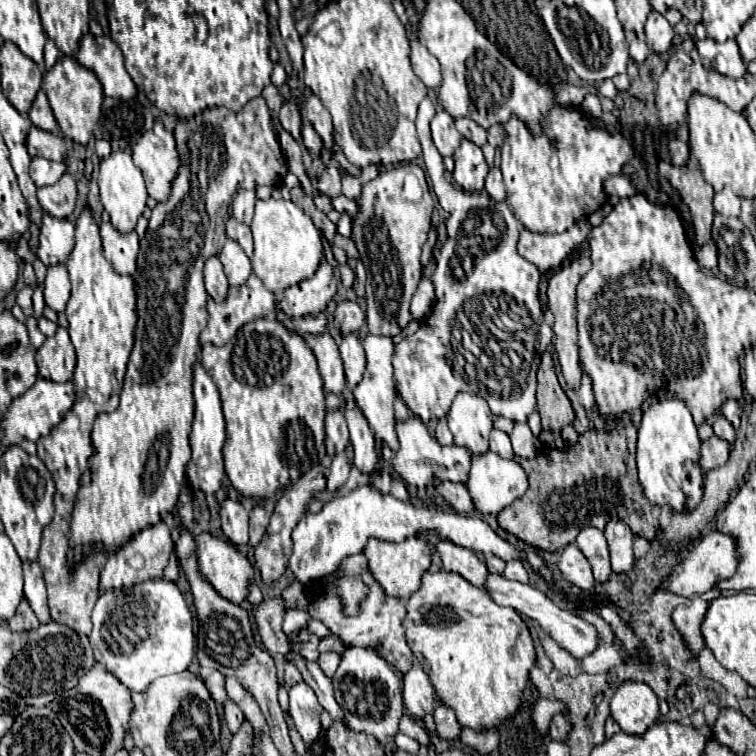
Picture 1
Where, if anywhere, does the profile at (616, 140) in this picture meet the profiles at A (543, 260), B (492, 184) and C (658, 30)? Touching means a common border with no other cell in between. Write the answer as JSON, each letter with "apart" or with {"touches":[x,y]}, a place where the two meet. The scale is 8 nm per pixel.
{"A":{"touches":[550,234]},"B":{"touches":[503,183]},"C":"apart"}

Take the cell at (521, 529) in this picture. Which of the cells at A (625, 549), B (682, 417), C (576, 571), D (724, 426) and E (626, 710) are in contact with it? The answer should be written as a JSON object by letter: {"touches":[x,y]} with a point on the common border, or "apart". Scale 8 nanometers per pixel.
{"A":{"touches":[622,521]},"B":{"touches":[643,491]},"C":{"touches":[566,545]},"D":"apart","E":"apart"}

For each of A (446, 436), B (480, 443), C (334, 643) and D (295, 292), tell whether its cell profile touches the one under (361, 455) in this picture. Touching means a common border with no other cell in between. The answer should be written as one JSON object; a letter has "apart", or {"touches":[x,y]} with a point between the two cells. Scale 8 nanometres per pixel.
{"A":"apart","B":"apart","C":"apart","D":"apart"}

